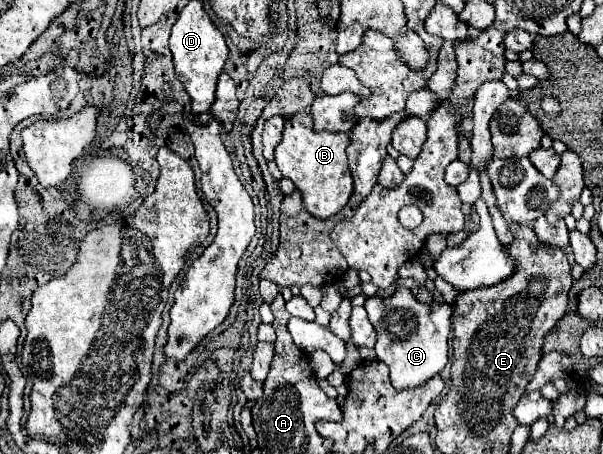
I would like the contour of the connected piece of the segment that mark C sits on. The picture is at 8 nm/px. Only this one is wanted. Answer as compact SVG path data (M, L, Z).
M399 287L391 297L369 297L365 303L369 321L377 331L375 353L391 371L395 389L411 389L429 381L449 361L449 331L451 331L451 305L445 301L419 301L409 287Z

